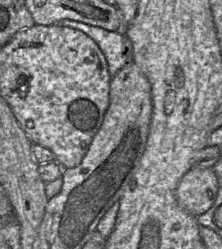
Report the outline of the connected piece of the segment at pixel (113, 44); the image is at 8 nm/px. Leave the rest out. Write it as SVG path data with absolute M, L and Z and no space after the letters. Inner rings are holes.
M62 20L56 24L80 30L92 38L106 58L111 77L127 64L128 58L125 55L124 35L122 33L74 20Z

